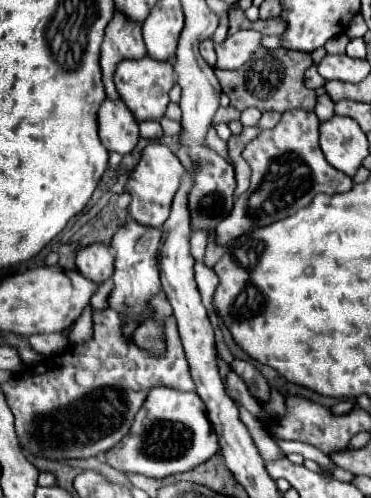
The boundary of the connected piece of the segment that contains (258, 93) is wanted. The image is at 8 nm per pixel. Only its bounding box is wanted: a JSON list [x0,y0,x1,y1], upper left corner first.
[215,48,317,112]

